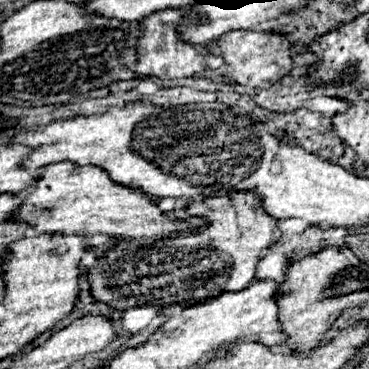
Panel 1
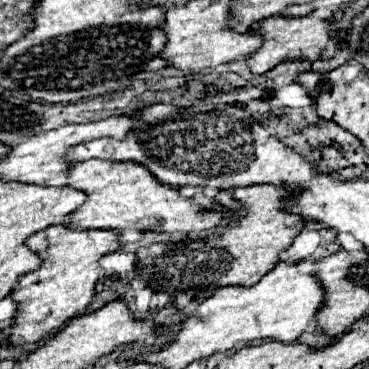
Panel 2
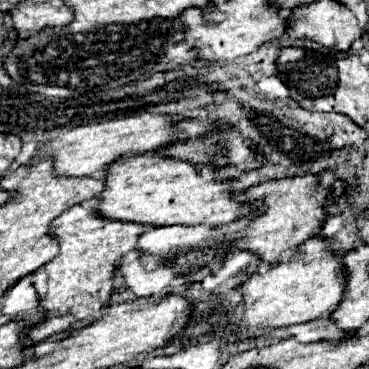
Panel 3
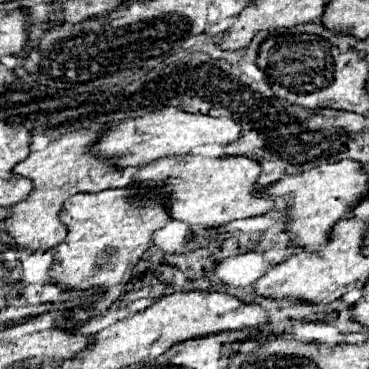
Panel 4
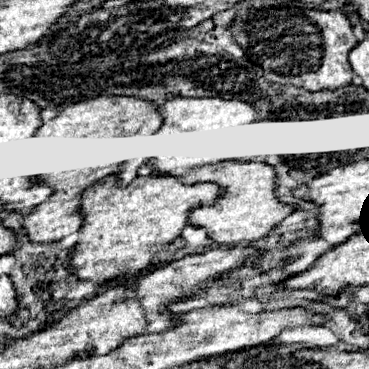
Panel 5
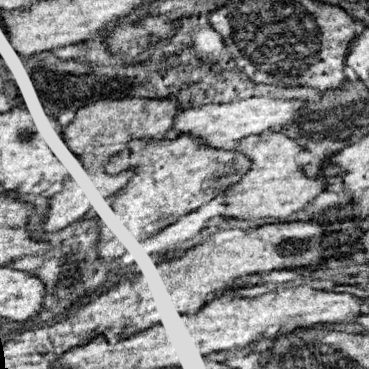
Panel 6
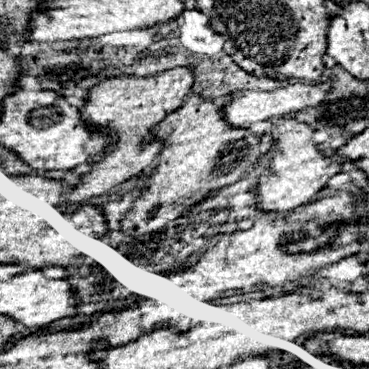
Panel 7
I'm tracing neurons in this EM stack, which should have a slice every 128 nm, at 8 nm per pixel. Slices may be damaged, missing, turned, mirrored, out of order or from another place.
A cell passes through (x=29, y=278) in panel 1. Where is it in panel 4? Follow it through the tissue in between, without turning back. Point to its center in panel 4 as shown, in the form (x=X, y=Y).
(x=107, y=236)

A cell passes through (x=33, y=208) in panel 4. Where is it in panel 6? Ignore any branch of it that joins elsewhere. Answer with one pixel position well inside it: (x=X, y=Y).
(x=100, y=132)

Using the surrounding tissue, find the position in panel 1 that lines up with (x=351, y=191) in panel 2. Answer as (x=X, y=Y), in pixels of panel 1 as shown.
(x=350, y=191)

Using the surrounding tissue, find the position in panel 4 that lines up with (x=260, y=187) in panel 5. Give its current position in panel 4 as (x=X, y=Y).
(x=259, y=173)

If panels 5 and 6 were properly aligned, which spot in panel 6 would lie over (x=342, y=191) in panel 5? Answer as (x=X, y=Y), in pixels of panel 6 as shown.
(x=349, y=179)

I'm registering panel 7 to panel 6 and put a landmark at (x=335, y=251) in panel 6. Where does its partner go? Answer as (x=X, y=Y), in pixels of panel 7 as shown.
(x=329, y=244)

